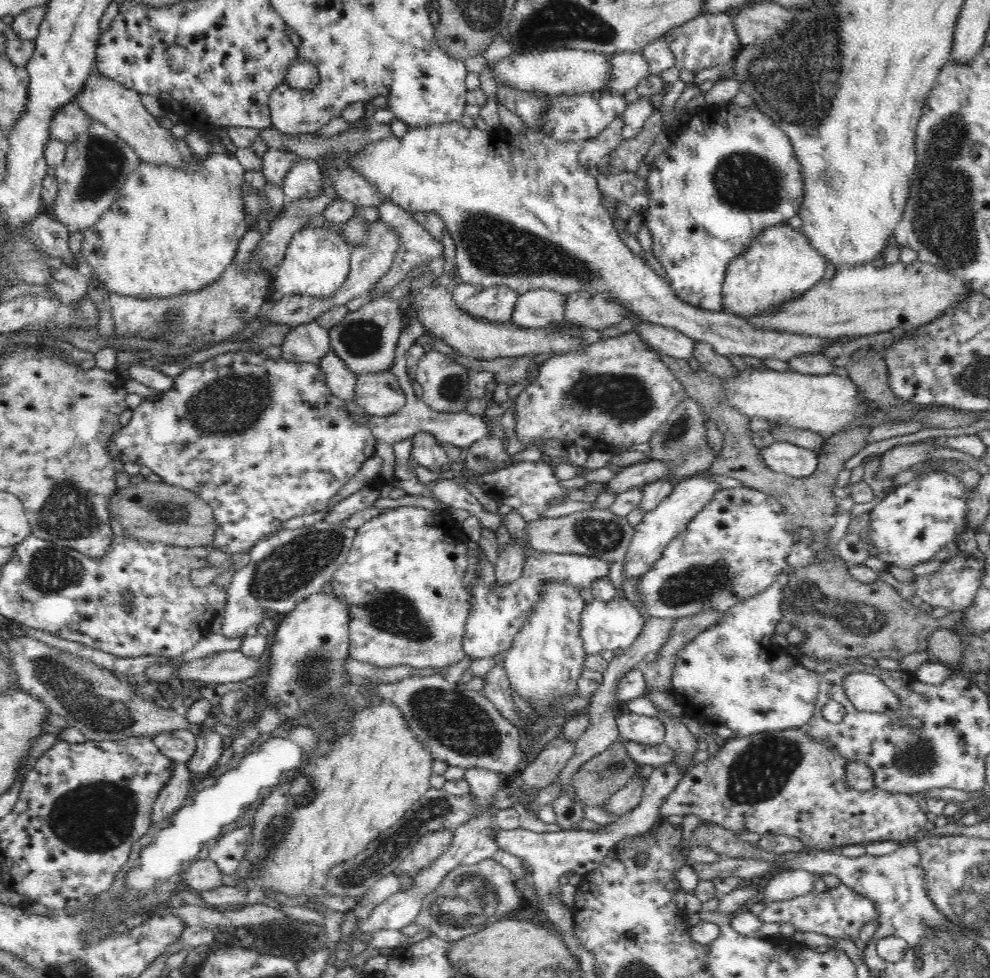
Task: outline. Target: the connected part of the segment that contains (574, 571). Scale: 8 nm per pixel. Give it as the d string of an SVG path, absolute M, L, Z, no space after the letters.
M535 551L526 558L521 578L509 583L508 587L495 582L496 586L493 592L486 589L478 570L477 580L473 584L473 598L469 604L464 638L462 638L465 655L472 657L472 660L477 660L494 657L508 651L516 633L527 623L529 612L538 604L540 594L544 594L548 580L565 582L581 591L584 588L588 589L596 580L603 578L602 576L607 576L610 572L610 565L608 560L582 554L554 554Z

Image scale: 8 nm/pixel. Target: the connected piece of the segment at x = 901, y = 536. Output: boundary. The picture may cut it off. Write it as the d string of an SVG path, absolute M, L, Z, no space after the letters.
M940 471L929 472L914 479L907 484L900 485L890 491L869 513L868 532L869 545L876 549L876 557L886 565L898 567L902 570L911 570L916 566L930 561L932 556L944 548L947 544L956 542L957 536L966 532L968 522L968 505L966 505L967 488L964 483L960 483L958 477Z

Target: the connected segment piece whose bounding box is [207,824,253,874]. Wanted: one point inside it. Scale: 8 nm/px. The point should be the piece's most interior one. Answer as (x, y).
(227, 853)

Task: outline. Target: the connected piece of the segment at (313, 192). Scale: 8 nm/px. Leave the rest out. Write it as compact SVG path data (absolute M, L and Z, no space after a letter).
M299 157L284 178L282 188L287 201L318 196L325 190L320 161Z

